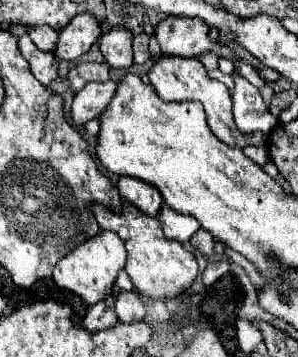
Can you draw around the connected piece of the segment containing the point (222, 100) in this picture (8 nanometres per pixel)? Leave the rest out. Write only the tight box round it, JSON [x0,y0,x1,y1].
[149,57,267,149]

